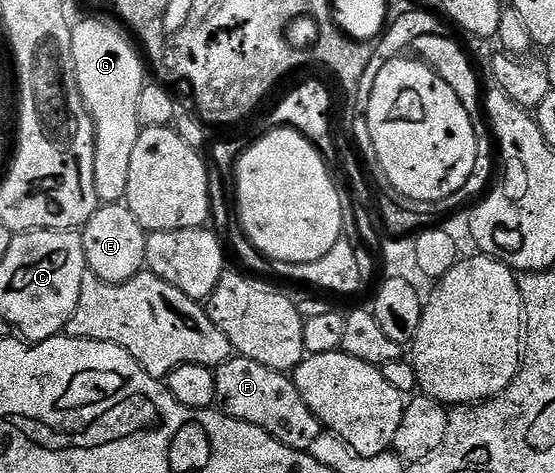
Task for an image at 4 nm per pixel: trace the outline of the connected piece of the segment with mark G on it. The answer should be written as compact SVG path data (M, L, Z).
M86 19L83 23L75 22L72 30L74 36L70 59L72 64L74 63L74 79L78 82L82 103L86 106L87 113L90 114L87 115L89 122L94 125L94 152L96 153L94 180L98 201L102 205L118 205L125 200L128 189L128 169L132 165L132 149L136 149L136 141L140 134L138 122L140 93L148 86L148 71L144 66L143 56L136 50L135 44L133 42L130 44L116 28L109 27L104 20Z

